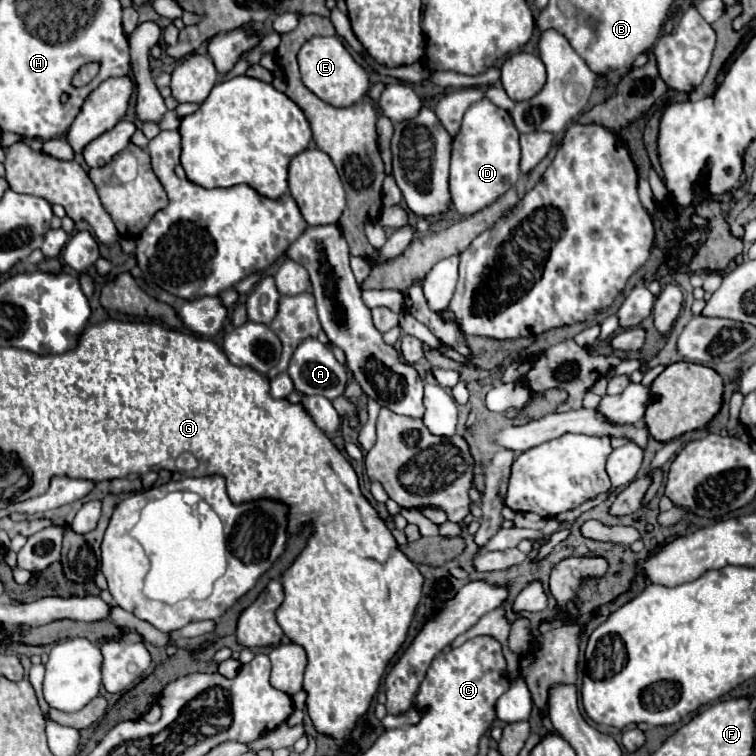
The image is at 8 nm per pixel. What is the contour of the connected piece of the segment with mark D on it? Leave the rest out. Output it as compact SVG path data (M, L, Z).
M487 97L469 105L463 115L459 135L453 139L451 155L451 201L461 215L473 215L489 207L497 197L511 189L519 179L517 161L521 159L519 131L513 125L511 115L493 105Z

